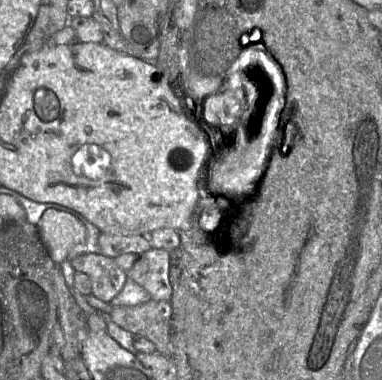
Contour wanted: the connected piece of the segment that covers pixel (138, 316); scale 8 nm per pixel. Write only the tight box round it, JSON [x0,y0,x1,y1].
[108,298,172,359]

